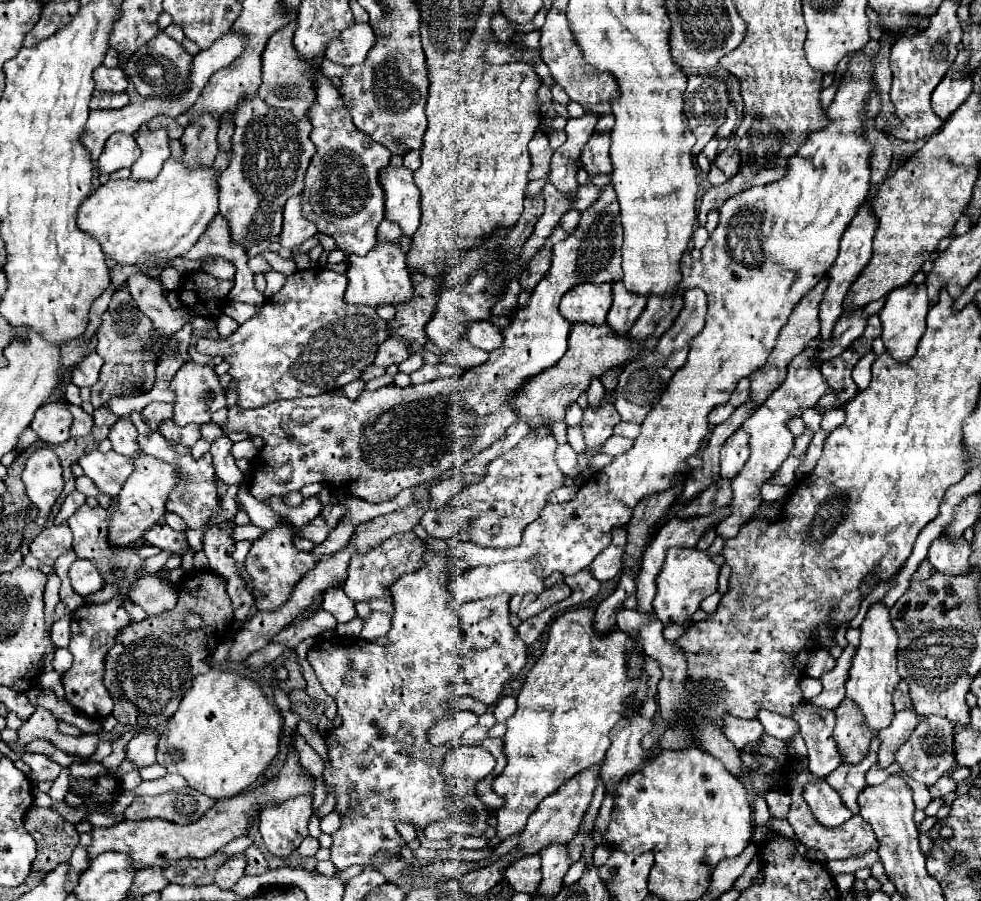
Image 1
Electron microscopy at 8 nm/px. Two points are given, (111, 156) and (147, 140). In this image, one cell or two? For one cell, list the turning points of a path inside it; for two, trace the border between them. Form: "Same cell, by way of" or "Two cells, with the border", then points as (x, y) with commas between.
Two cells, with the border (131, 168), (131, 166), (134, 164), (134, 161), (139, 157), (139, 147), (137, 146), (134, 135)

